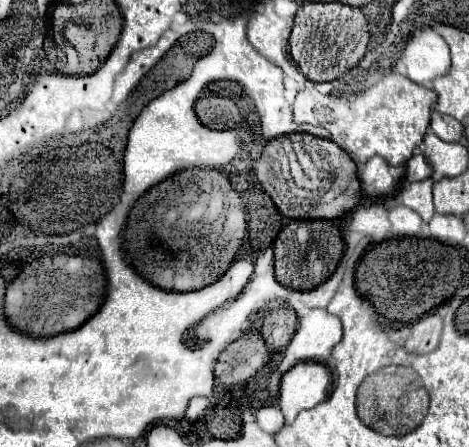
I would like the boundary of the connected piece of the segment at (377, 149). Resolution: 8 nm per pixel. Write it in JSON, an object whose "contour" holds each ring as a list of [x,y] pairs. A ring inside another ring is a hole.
{"contour":[[[390,72],[376,84],[368,84],[368,92],[364,92],[362,98],[352,98],[352,108],[316,108],[316,114],[324,112],[322,116],[312,116],[314,110],[300,110],[300,124],[310,122],[314,126],[326,128],[332,134],[332,140],[354,162],[358,160],[364,164],[376,154],[382,156],[390,166],[398,166],[410,160],[414,150],[422,144],[430,124],[430,106],[432,90],[410,82],[398,72]]]}

